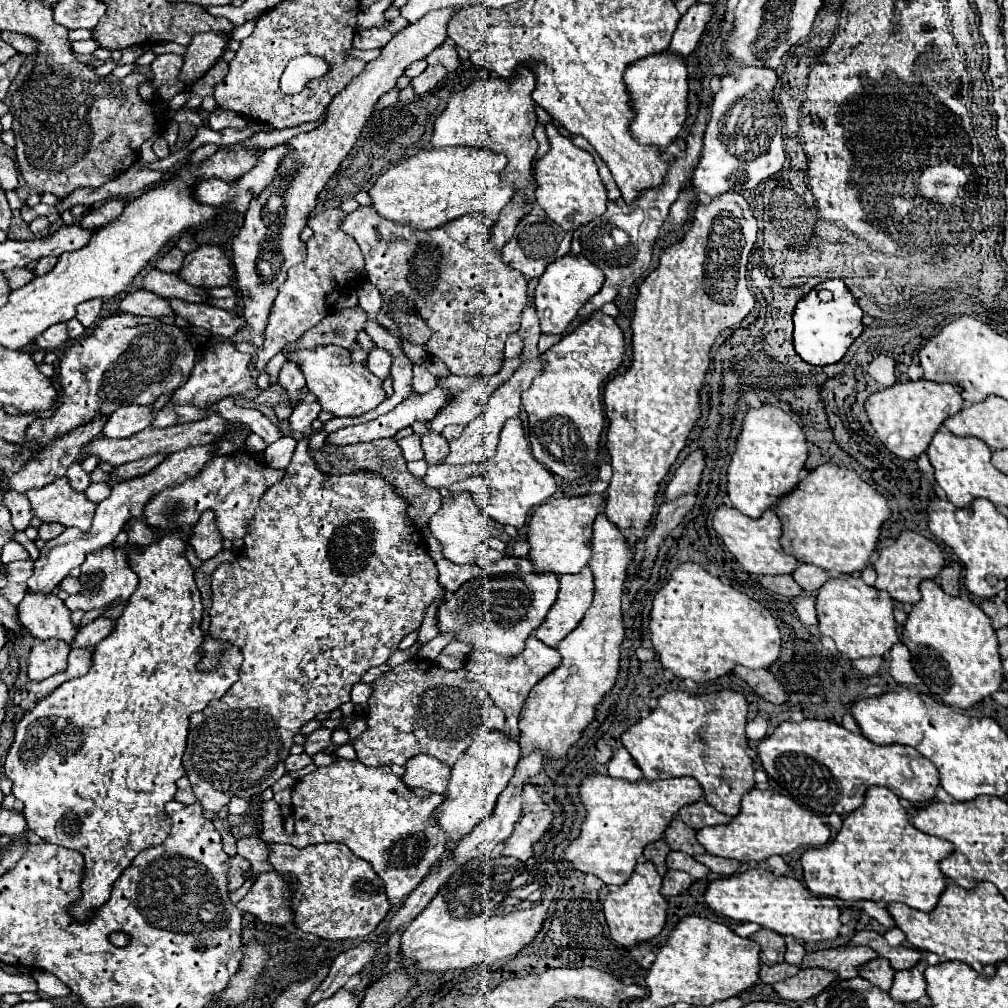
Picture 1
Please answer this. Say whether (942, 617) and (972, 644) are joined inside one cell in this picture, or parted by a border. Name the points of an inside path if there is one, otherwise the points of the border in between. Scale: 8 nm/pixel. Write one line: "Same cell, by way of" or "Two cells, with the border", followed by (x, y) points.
Same cell, by way of (966, 643)

